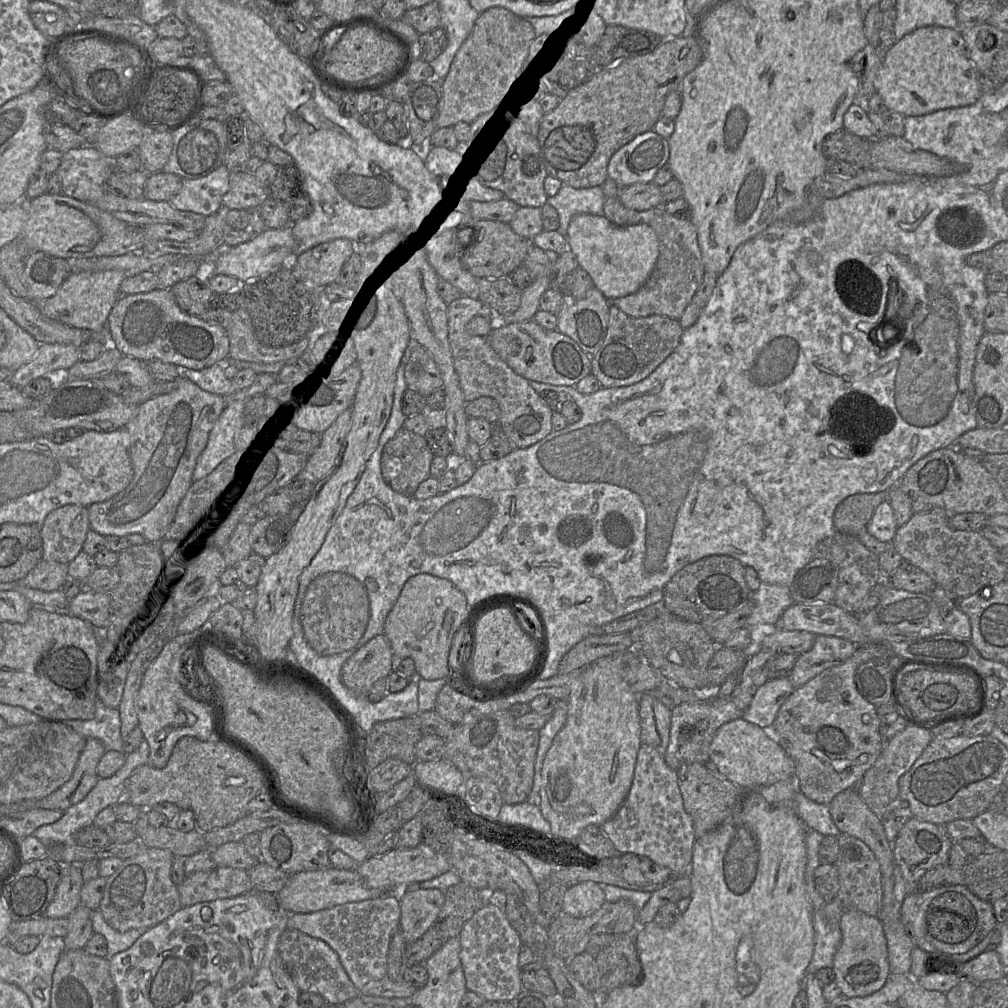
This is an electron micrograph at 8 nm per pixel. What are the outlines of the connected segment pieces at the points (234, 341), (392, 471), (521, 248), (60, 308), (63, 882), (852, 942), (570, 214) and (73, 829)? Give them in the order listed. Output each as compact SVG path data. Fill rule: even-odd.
M237 309L227 315L225 324L230 340L229 359L246 362L271 364L286 362L299 347L307 342L307 336L300 342L283 347L270 347L262 344L256 338L253 325L245 309Z
M402 427L384 446L382 477L395 492L413 496L419 485L431 477L433 458L425 437Z
M479 220L474 227L465 227L464 230L474 231L474 240L469 247L463 246L461 263L477 279L508 278L523 264L533 245L532 240L518 235L509 223L501 221Z
M120 270L99 272L73 271L62 283L57 293L39 303L40 311L64 325L101 334L106 330L109 313L121 295L120 286L126 278Z
M82 864L61 865L61 879L55 895L43 916L50 918L64 918L79 906L80 891L84 885Z
M845 909L839 921L842 939L834 955L832 969L836 984L845 997L868 996L883 987L889 975L887 942L878 917Z
M563 184L556 195L548 197L546 203L557 210L560 220L557 231L566 236L569 223L575 215L603 216L605 199L601 186L577 189Z
M143 740L134 752L126 755L125 764L113 776L109 778L100 778L83 800L63 811L61 818L56 822L37 828L33 836L41 841L46 847L51 844L76 844L74 842L74 835L79 830L93 825L96 815L101 810L110 805L116 805L125 798L125 780L131 775L136 767L148 763L149 753L148 743Z

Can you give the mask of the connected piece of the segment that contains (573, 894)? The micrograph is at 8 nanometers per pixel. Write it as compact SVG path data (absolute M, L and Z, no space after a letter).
M583 881L567 889L562 911L576 918L591 915L606 901L604 890L594 881Z

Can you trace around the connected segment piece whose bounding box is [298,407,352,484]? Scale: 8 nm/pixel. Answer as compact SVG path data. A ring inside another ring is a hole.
M350 407L342 412L321 435L318 449L308 457L305 468L298 476L315 484L328 475L336 464L351 425L352 408Z

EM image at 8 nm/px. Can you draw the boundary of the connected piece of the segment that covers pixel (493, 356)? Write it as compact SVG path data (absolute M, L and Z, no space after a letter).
M462 296L459 299L456 299L452 303L448 304L447 309L447 315L448 315L448 335L449 335L449 343L451 346L452 356L453 356L453 362L454 362L454 368L458 374L459 381L460 381L460 387L463 393L463 398L466 403L472 402L480 397L490 397L493 398L499 405L500 408L500 416L498 419L497 424L501 427L505 435L509 438L509 440L514 444L515 448L527 448L536 442L542 440L544 437L546 437L551 431L552 431L552 414L553 412L551 409L544 403L544 401L540 398L539 394L529 385L529 381L527 381L525 378L519 376L516 374L499 356L498 354L492 349L492 347L489 345L487 339L482 336L472 336L467 333L466 331L466 325L467 323L473 319L476 316L485 316L492 318L495 322L495 327L497 324L502 323L501 319L498 319L498 317L495 315L495 313L492 311L490 307L488 307L486 304L484 304L481 300L479 300L477 297L467 297Z

